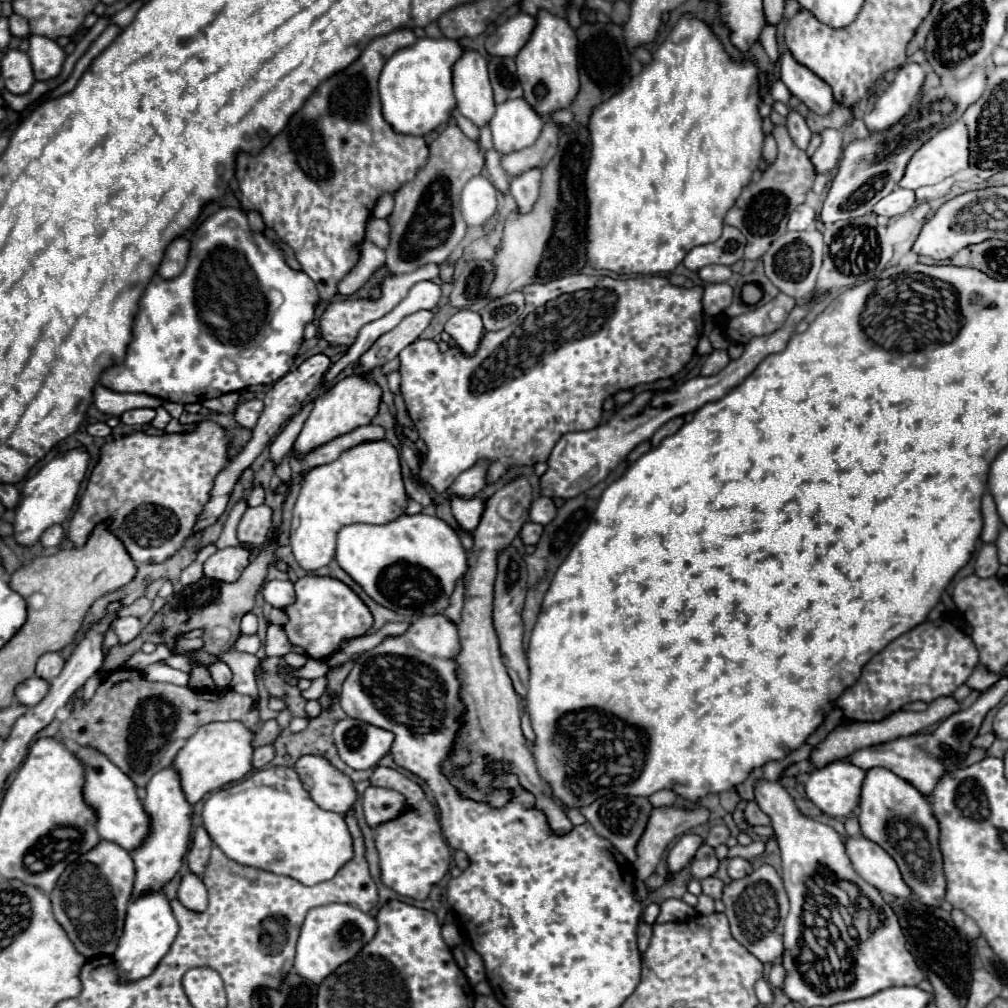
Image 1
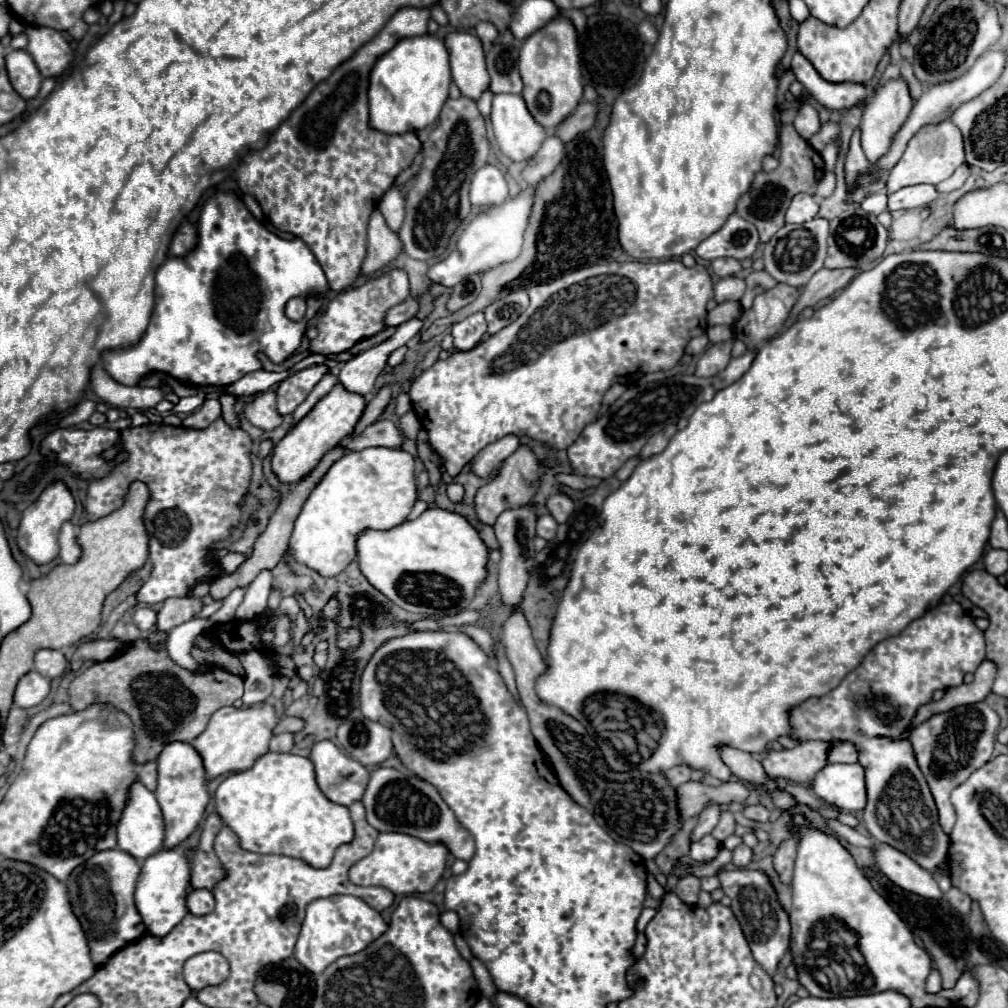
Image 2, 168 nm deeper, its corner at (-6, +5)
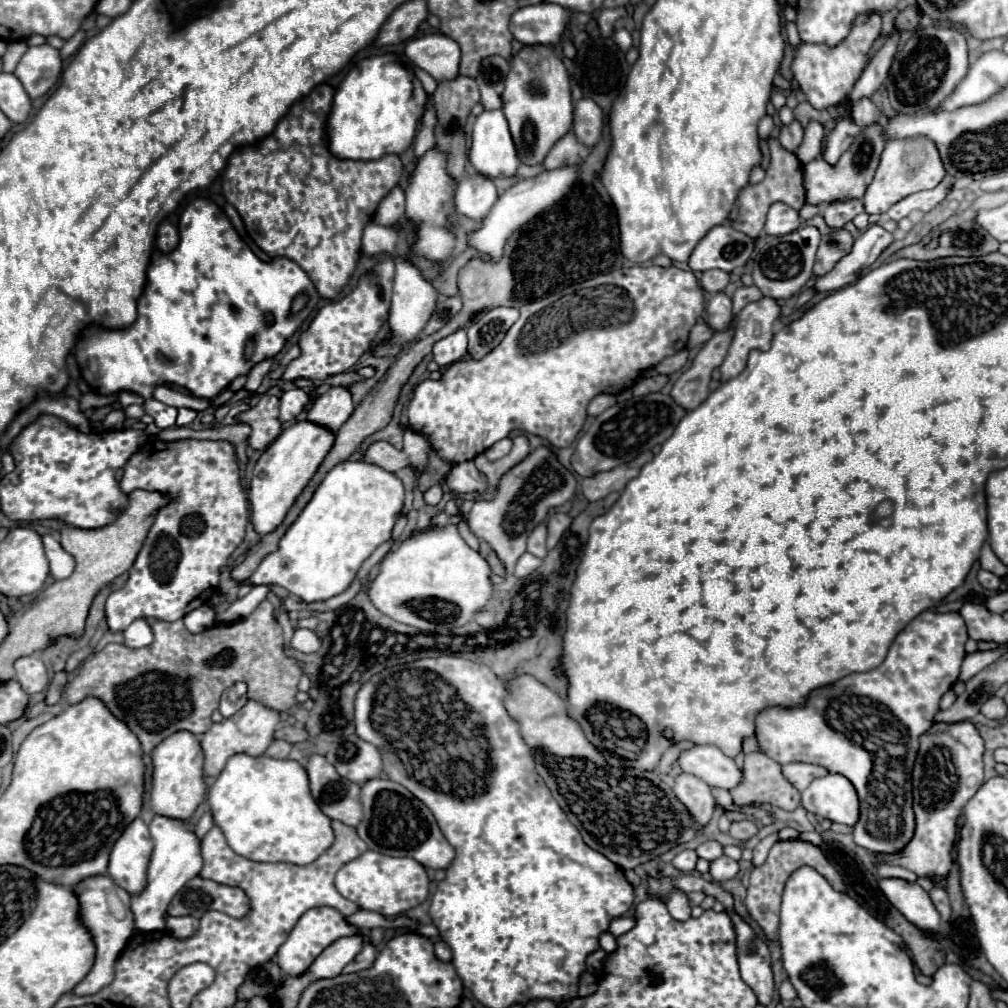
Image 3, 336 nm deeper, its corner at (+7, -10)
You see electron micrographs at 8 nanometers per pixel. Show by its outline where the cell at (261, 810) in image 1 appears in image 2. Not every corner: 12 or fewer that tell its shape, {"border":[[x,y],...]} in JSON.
{"border":[[267,752],[215,810],[241,848],[327,868],[353,840],[313,762]]}

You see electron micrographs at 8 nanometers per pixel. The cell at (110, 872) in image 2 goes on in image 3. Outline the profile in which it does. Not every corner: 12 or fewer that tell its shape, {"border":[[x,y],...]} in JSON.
{"border":[[108,875],[82,881],[76,895],[96,943],[90,973],[74,995],[114,979],[132,937],[130,895]]}

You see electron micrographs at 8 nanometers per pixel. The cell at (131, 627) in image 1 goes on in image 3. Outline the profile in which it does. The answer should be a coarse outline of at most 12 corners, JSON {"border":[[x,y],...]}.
{"border":[[136,619],[124,631],[124,645],[146,647],[152,629],[146,619]]}

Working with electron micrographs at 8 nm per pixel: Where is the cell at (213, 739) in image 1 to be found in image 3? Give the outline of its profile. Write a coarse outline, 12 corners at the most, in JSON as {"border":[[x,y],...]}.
{"border":[[248,699],[200,735],[204,773],[236,753],[264,755],[282,719]]}

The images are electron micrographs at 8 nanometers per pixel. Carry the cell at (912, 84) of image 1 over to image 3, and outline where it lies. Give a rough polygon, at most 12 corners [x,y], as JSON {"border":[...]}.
{"border":[[874,123],[836,165],[804,165],[806,203],[862,199],[886,145]]}

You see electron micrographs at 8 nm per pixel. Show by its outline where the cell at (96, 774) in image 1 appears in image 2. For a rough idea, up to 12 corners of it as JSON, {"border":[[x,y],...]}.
{"border":[[139,780],[129,786],[117,846],[145,860],[163,846],[163,814]]}

